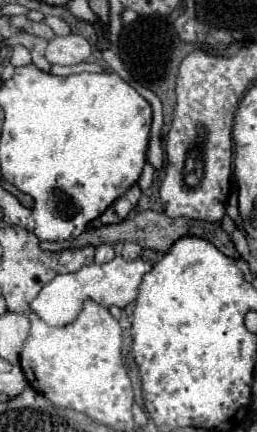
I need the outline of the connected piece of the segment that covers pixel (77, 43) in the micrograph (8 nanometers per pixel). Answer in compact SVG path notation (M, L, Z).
M80 35L54 37L46 47L46 59L52 65L74 65L82 63L90 57L90 45Z

